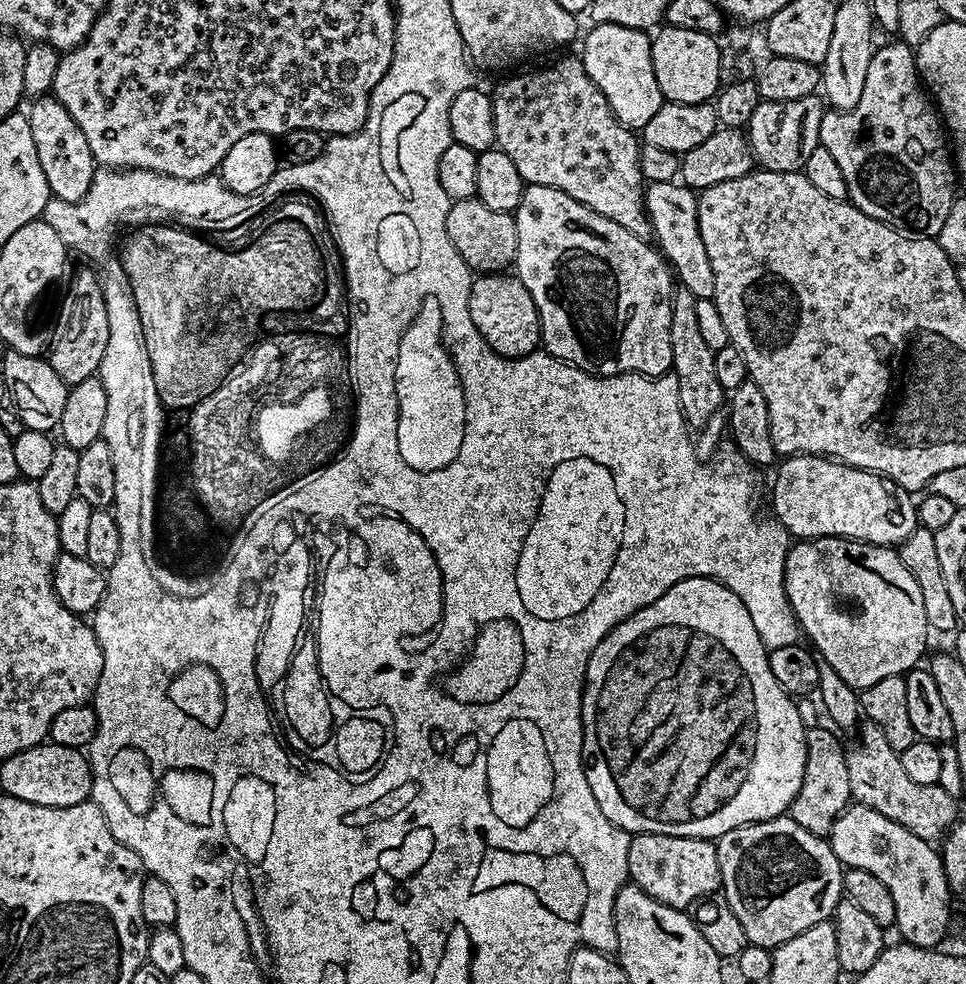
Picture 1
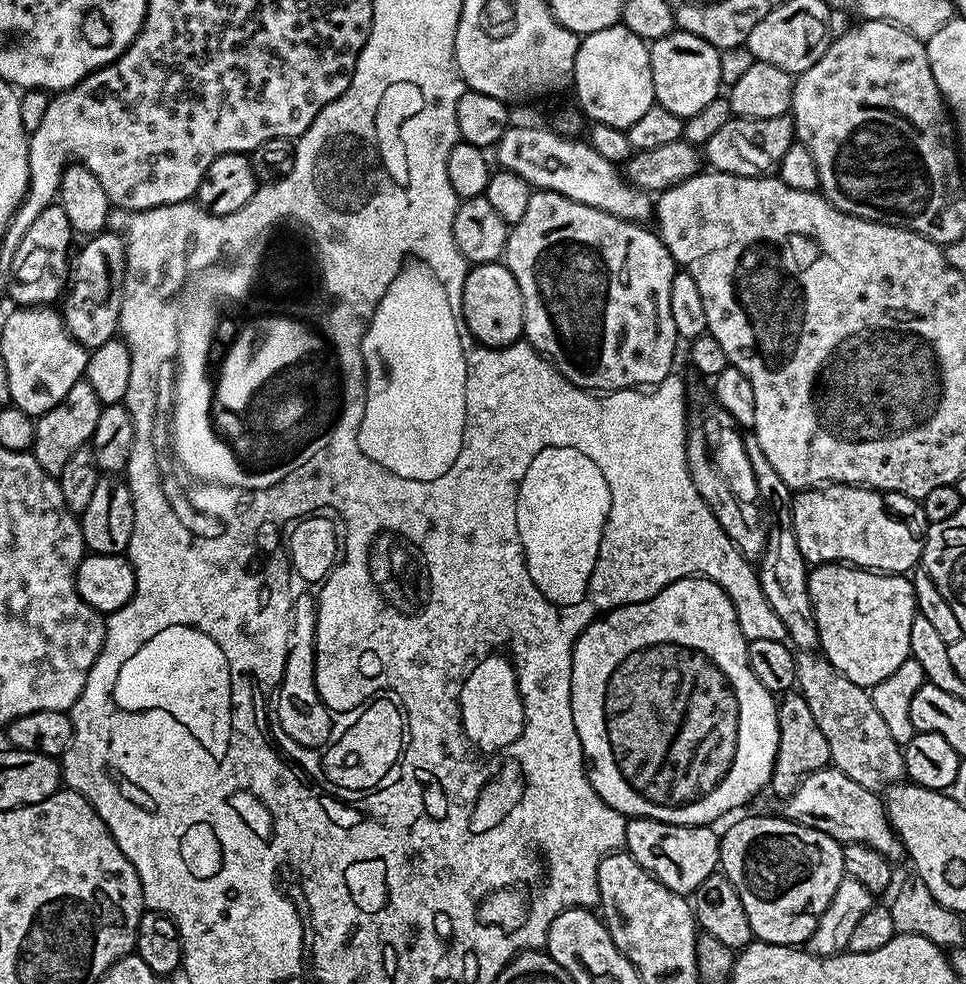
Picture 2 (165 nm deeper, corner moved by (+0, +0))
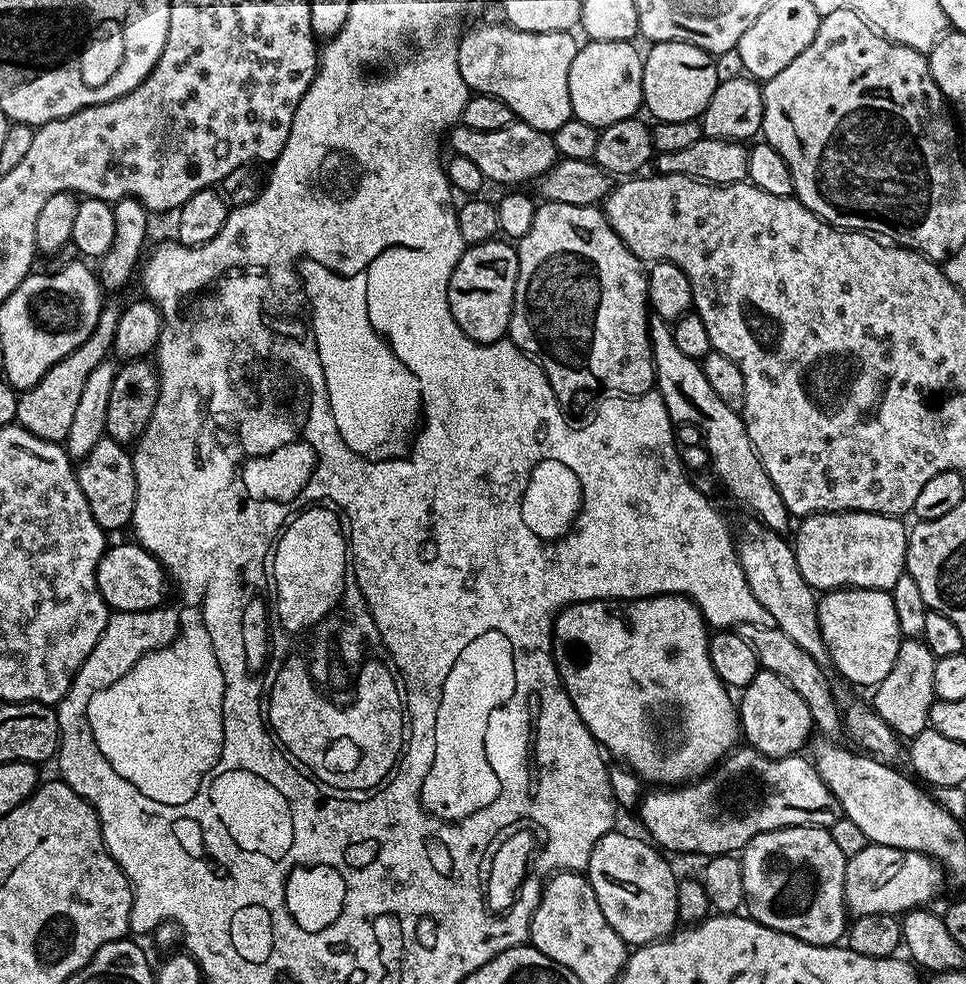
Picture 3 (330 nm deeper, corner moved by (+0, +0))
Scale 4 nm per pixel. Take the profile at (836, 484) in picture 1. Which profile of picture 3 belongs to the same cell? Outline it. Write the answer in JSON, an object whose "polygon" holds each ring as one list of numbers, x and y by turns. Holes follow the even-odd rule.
{"polygon":[[819,512,805,516,796,528,796,561,802,578,821,593,838,588,890,590,906,572,909,529,905,521,877,512]]}

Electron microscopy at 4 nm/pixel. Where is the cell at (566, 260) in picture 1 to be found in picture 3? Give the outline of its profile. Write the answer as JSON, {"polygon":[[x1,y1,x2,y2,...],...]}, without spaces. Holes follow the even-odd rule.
{"polygon":[[544,202,539,205,534,214,534,222,529,232,518,241,518,282,512,307,512,321,508,327,508,336,521,353,527,354,543,368,548,376,550,386,558,398,560,407,568,410,575,402,576,396,583,392,596,392,599,388,608,394,622,396,643,396,645,392,653,391,656,383,656,367,652,361,652,338,650,335,650,309,648,306,648,273,645,265,624,245,624,240,612,228,612,223,603,211,596,206,570,206,566,202]]}

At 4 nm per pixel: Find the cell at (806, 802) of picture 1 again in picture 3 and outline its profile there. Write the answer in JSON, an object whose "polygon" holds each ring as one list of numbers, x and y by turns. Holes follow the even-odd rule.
{"polygon":[[767,670,757,672,754,682,747,684,739,693,738,715,743,739,748,739,745,740,747,747,772,760,803,753,804,743,814,736,810,706,802,702,802,694,798,694,790,682]]}

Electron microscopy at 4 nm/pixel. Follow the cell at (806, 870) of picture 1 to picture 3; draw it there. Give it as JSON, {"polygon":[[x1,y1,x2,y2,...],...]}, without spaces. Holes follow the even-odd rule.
{"polygon":[[779,828,773,832,760,832,754,839,742,849,742,878,744,879,744,895,746,897,746,912,753,920,756,920,762,926,778,930,782,934,790,934,794,938,798,938,807,944,827,944,836,946,845,939,846,929,850,923,850,913,848,906,844,902,844,883,846,882,846,866,848,865,848,857,842,854,842,850,838,850,838,842,834,842,831,831,827,828]]}

